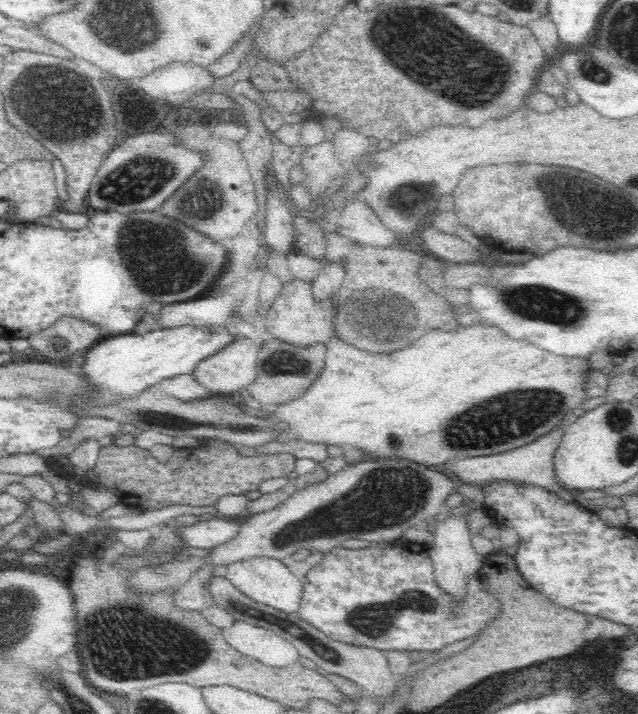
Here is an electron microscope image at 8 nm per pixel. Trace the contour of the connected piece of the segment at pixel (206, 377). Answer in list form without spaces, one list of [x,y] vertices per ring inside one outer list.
[[[238,337],[218,354],[200,362],[192,372],[199,384],[210,392],[236,392],[256,380],[258,345],[250,337]]]

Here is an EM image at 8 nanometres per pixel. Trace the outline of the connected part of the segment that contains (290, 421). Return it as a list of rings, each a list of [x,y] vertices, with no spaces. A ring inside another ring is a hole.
[[[478,324],[454,332],[432,330],[408,348],[390,354],[362,352],[336,336],[330,340],[326,366],[318,380],[306,394],[276,406],[276,410],[268,414],[288,425],[284,434],[277,436],[278,442],[303,440],[342,448],[352,446],[360,448],[369,458],[403,458],[418,464],[436,465],[450,459],[490,456],[524,446],[560,427],[564,416],[581,408],[582,401],[588,397],[586,376],[592,372],[589,359],[554,356],[530,342],[512,340],[494,326]],[[550,394],[556,394],[558,400],[552,400]]]

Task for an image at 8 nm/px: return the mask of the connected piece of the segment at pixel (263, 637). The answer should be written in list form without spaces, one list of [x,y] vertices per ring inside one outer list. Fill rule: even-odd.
[[[240,620],[235,622],[228,630],[224,630],[224,636],[238,652],[274,668],[284,668],[298,661],[297,648],[272,630]]]

